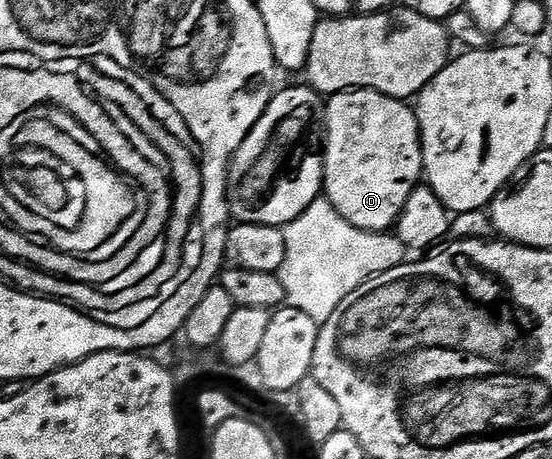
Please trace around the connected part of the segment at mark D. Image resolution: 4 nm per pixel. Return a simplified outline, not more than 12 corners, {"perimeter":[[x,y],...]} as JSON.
{"perimeter":[[327,98],[323,196],[389,232],[424,177],[415,108]]}

